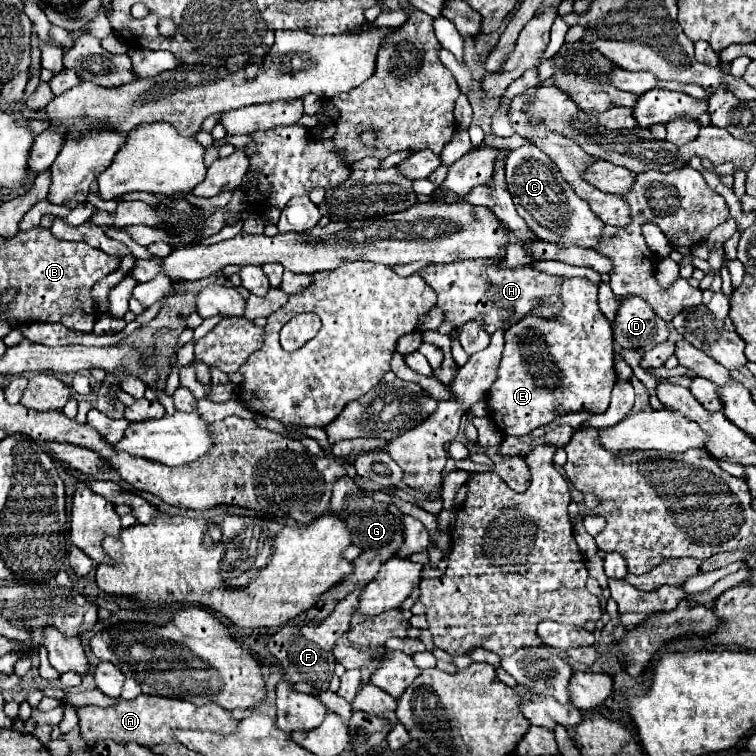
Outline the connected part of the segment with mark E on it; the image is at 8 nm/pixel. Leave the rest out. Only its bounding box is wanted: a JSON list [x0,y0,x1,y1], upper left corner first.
[487,278,617,436]

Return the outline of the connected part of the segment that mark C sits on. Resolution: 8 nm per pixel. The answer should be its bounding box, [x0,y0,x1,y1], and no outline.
[505,144,603,248]

